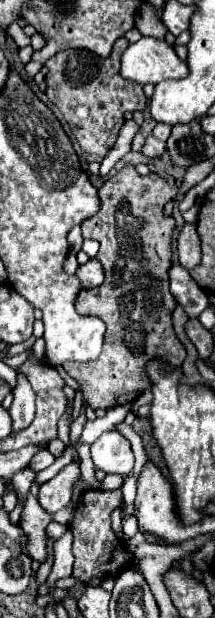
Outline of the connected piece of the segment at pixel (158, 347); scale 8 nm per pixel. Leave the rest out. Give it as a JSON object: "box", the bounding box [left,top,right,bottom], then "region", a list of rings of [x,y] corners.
{"box":[63,164,187,410],"region":[[[127,164],[127,166],[123,166],[115,176],[111,176],[111,178],[105,180],[105,184],[99,188],[99,198],[101,198],[101,210],[99,210],[93,218],[87,218],[87,220],[81,224],[81,230],[83,230],[83,238],[91,238],[91,240],[97,240],[97,242],[101,244],[99,254],[97,254],[97,260],[99,260],[99,262],[103,264],[103,268],[105,268],[105,282],[103,282],[99,288],[81,290],[79,296],[77,296],[75,308],[77,308],[77,312],[81,312],[83,316],[97,316],[97,318],[101,318],[101,320],[105,322],[107,332],[105,332],[105,340],[103,340],[103,352],[99,354],[99,358],[97,358],[95,362],[69,362],[69,364],[63,366],[63,368],[65,368],[65,372],[67,372],[69,376],[73,376],[73,378],[81,384],[81,390],[83,390],[83,394],[87,396],[87,402],[89,402],[89,406],[91,406],[93,410],[99,410],[99,408],[107,410],[107,408],[113,408],[113,406],[119,406],[119,404],[131,404],[141,392],[145,392],[145,390],[151,388],[151,382],[149,382],[151,378],[149,378],[149,374],[147,374],[147,364],[149,364],[149,360],[161,358],[161,362],[165,362],[165,364],[177,368],[177,366],[183,364],[187,352],[185,352],[185,346],[183,346],[183,344],[179,342],[179,338],[175,336],[175,330],[173,330],[173,324],[171,324],[171,312],[173,312],[173,308],[175,308],[177,302],[175,302],[173,294],[169,292],[169,276],[167,276],[167,272],[169,272],[169,268],[171,268],[171,234],[173,234],[173,228],[175,228],[175,220],[173,220],[173,218],[167,218],[167,216],[163,214],[163,206],[165,206],[171,198],[175,198],[175,190],[173,190],[159,174],[139,176],[137,170],[135,170],[135,166],[133,166],[133,164]]]}

